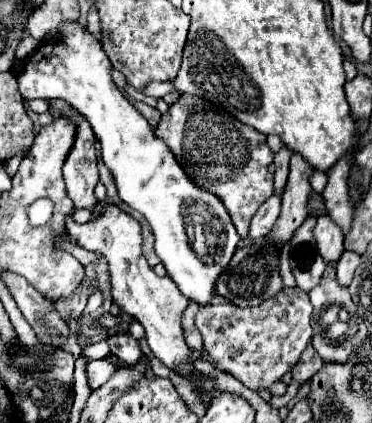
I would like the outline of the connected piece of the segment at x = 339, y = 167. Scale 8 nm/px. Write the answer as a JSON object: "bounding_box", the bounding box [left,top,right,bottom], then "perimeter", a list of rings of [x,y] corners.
{"bounding_box":[323,159,353,231],"perimeter":[[[341,159],[335,167],[327,171],[327,185],[323,189],[323,199],[329,217],[343,229],[347,231],[351,225],[351,211],[353,203],[349,201],[349,187],[347,187],[347,175],[349,175],[349,161]]]}

